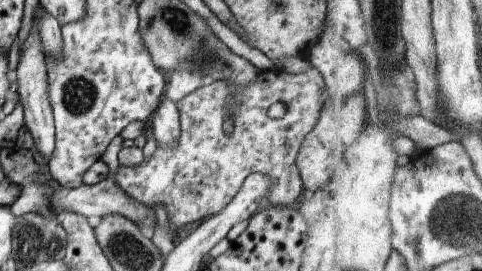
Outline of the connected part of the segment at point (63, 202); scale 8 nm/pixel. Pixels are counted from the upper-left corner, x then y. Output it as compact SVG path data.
M119 135L109 144L101 157L101 161L107 165L109 174L105 180L99 184L88 186L84 183L74 189L62 188L61 190L54 190L52 187L45 188L45 200L47 203L47 212L49 218L62 218L66 212L72 212L76 215L84 216L86 219L91 216L102 217L106 214L117 213L121 216L127 217L134 223L138 224L140 228L156 228L157 220L154 207L150 205L142 205L139 201L129 198L124 190L115 182L115 175L119 168L119 153L122 150L122 143L124 139Z

